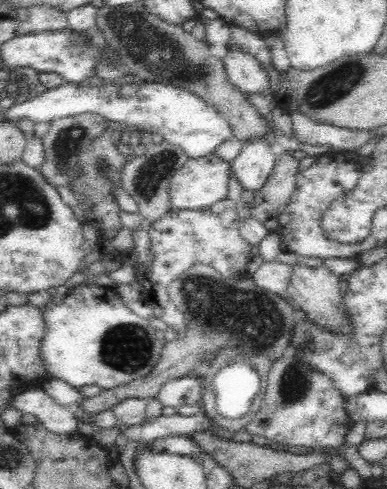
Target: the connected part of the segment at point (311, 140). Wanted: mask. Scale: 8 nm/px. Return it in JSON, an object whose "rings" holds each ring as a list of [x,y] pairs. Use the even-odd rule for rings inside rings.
{"rings":[[[288,109],[297,141],[310,146],[329,145],[336,152],[355,150],[371,140],[366,131],[319,123],[304,113]]]}

